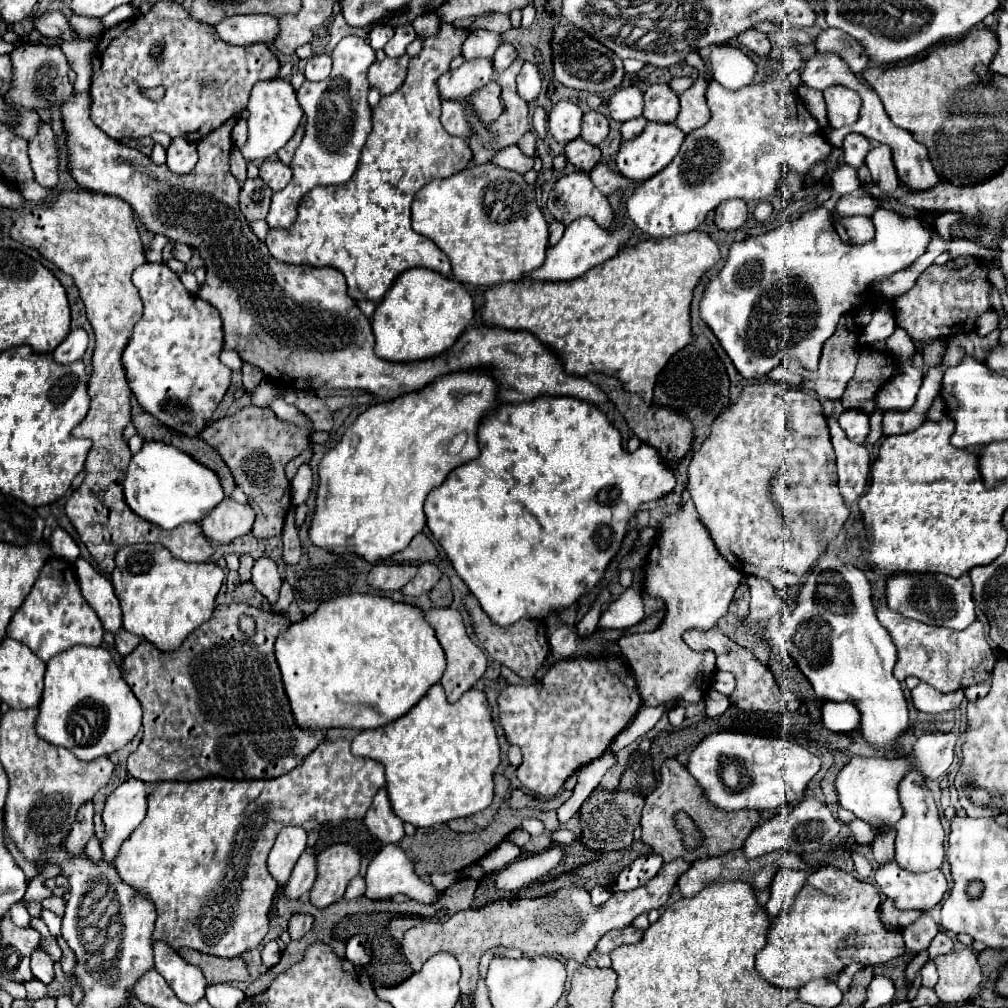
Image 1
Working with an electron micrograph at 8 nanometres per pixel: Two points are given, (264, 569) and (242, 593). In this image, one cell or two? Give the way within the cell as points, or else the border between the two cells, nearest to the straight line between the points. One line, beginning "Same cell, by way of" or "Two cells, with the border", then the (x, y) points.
Two cells, with the border (250, 581), (251, 584), (254, 584), (254, 587), (257, 589), (257, 592), (265, 596), (265, 598), (269, 600), (269, 602), (271, 603)

